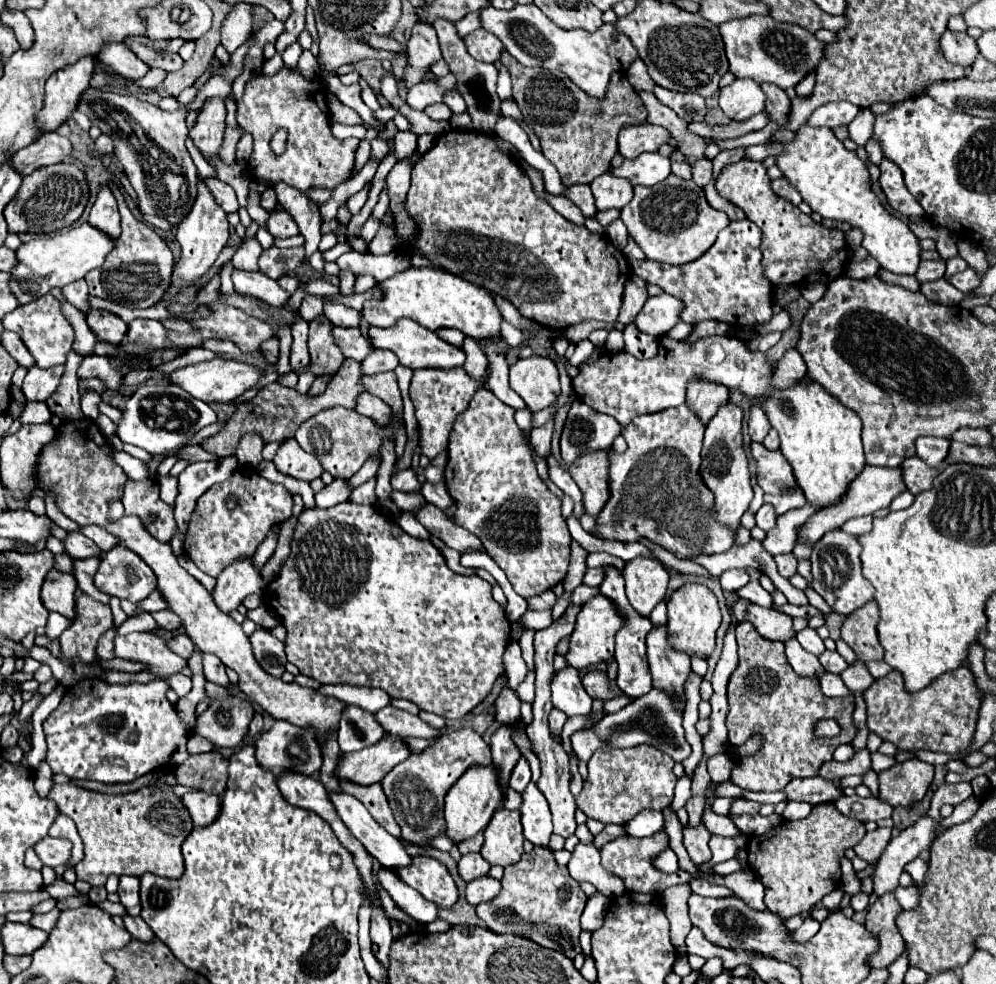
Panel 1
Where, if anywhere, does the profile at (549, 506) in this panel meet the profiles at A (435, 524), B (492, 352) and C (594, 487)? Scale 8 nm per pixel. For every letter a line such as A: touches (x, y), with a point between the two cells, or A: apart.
A: touches (469, 532)
B: touches (499, 398)
C: apart

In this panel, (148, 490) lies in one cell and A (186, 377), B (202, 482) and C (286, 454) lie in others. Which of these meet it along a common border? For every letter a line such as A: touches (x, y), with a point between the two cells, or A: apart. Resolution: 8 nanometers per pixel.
A: apart
B: touches (176, 525)
C: apart

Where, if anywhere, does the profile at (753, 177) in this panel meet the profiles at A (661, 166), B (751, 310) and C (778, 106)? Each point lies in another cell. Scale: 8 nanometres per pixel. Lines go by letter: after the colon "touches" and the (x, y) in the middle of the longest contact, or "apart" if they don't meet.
A: apart
B: touches (760, 250)
C: apart

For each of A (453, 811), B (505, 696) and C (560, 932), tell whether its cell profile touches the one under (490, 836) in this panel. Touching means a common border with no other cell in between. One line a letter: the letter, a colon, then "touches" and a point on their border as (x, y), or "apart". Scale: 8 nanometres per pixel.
A: touches (492, 818)
B: apart
C: touches (515, 862)

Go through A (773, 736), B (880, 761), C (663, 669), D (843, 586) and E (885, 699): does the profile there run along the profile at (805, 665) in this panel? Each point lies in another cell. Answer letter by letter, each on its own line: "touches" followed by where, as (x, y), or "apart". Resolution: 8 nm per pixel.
A: touches (793, 668)
B: apart
C: apart
D: apart
E: apart

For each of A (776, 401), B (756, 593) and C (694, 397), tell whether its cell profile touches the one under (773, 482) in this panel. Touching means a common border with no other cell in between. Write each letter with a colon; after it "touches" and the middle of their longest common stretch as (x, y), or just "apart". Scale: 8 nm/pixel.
A: touches (793, 474)
B: apart
C: apart

